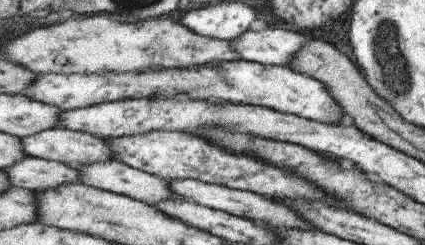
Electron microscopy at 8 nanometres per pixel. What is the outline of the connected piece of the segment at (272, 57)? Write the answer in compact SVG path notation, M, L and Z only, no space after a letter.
M284 28L246 30L240 38L232 40L232 46L243 59L272 66L290 64L304 44L308 44L308 38L302 32Z

